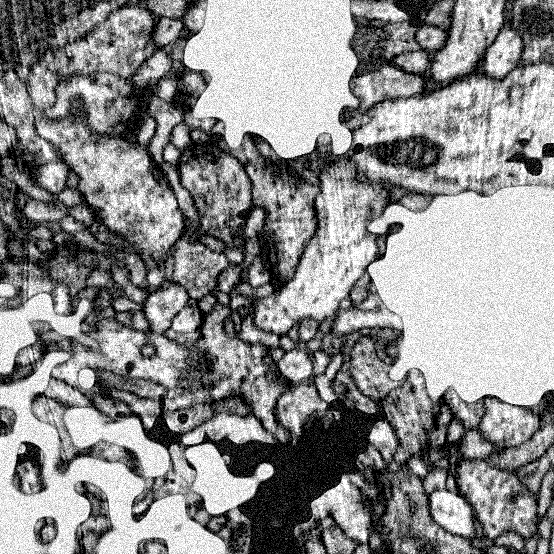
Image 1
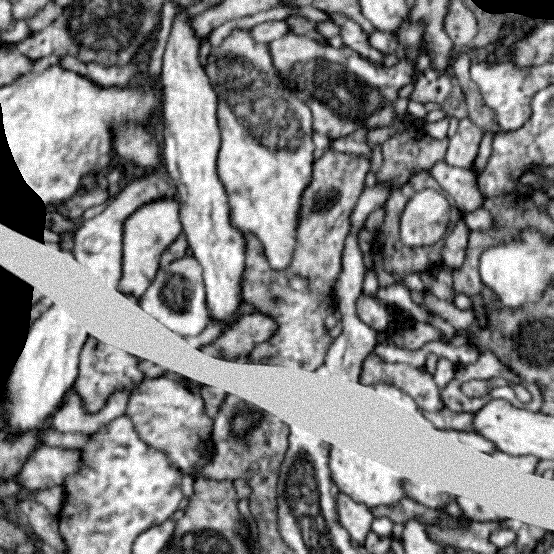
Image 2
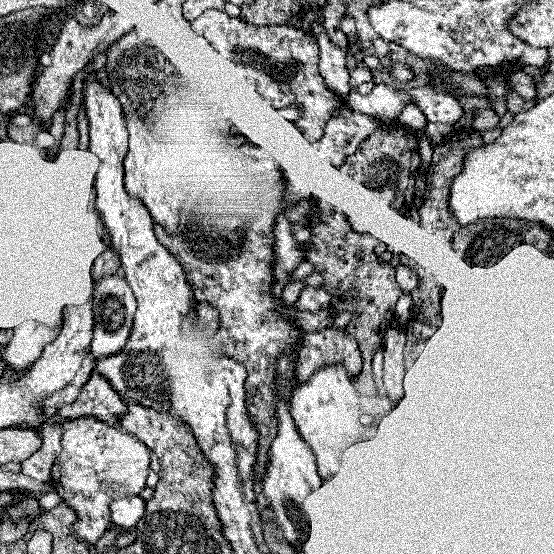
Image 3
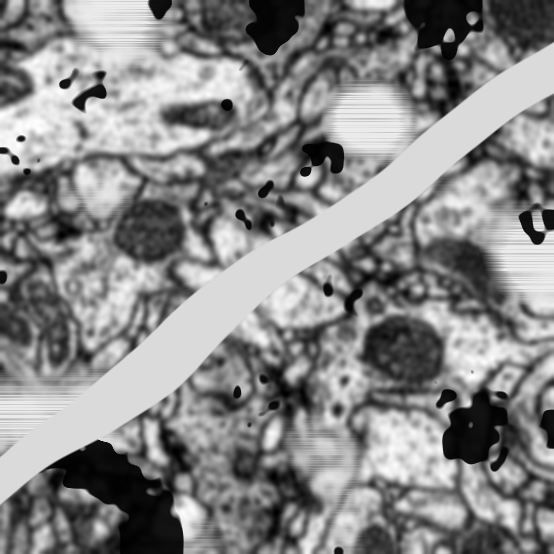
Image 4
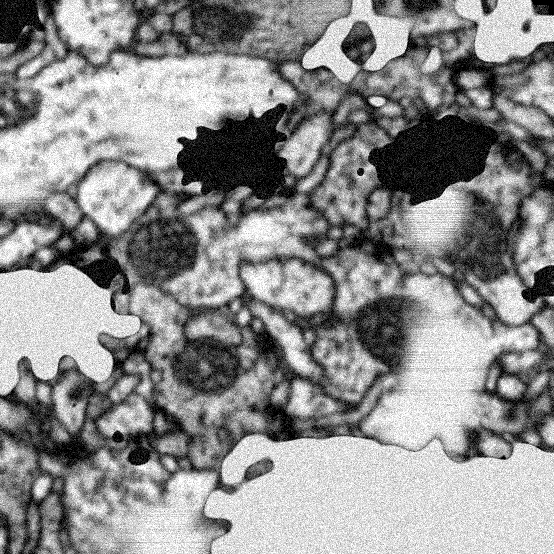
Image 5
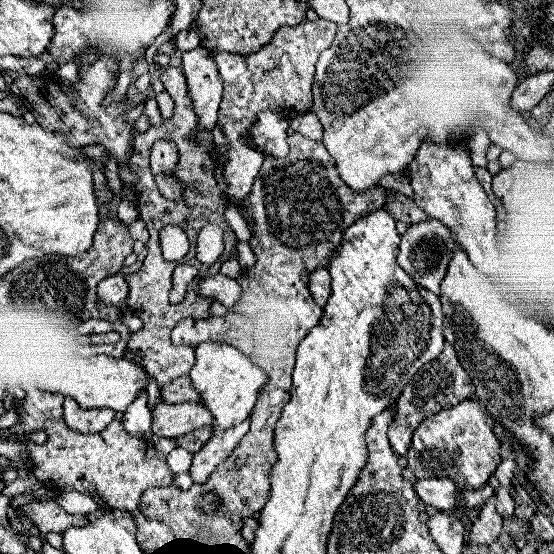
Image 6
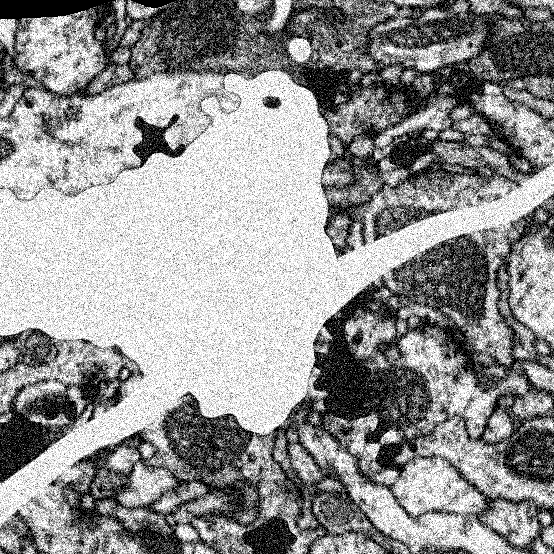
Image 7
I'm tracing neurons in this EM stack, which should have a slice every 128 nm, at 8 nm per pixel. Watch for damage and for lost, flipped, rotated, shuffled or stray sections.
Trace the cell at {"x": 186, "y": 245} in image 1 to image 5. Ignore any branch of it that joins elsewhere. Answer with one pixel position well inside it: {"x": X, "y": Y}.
{"x": 378, "y": 206}

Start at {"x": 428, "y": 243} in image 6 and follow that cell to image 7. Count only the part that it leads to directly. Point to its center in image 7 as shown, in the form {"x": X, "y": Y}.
{"x": 459, "y": 546}

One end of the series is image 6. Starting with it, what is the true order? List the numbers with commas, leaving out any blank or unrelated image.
6, 3, 2, 1, 4, 5, 7

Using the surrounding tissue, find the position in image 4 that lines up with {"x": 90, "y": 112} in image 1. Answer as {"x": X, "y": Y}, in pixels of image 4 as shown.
{"x": 468, "y": 74}

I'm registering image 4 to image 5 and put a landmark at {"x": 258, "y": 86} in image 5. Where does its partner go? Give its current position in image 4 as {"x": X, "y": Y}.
{"x": 266, "y": 80}

